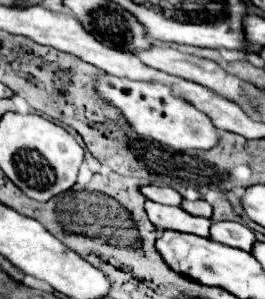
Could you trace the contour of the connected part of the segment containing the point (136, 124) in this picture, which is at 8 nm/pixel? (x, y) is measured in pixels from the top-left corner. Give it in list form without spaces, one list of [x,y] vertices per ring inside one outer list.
[[[100,74],[94,82],[94,92],[100,100],[118,110],[118,114],[144,140],[154,140],[178,152],[186,152],[186,150],[212,150],[218,146],[222,138],[220,130],[204,112],[200,110],[196,112],[194,104],[180,96],[174,96],[170,86],[164,86],[160,82],[144,82],[112,74]]]

